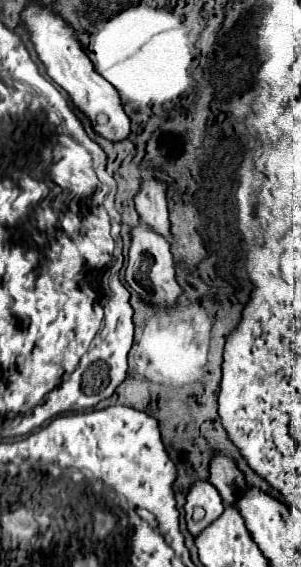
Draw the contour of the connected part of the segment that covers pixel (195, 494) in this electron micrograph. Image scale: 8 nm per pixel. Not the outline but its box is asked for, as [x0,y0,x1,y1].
[184,481,224,537]

